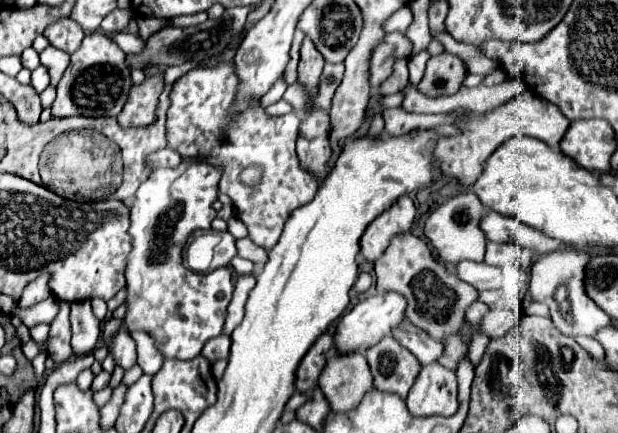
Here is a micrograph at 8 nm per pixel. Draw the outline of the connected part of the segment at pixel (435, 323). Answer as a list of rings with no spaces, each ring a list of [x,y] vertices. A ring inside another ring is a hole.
[[[403,232],[389,242],[387,252],[375,262],[377,290],[393,290],[407,298],[405,316],[417,328],[429,332],[431,338],[443,340],[453,334],[465,320],[465,310],[477,300],[477,290],[459,278],[451,276],[443,264],[439,264],[429,246],[413,232]]]

